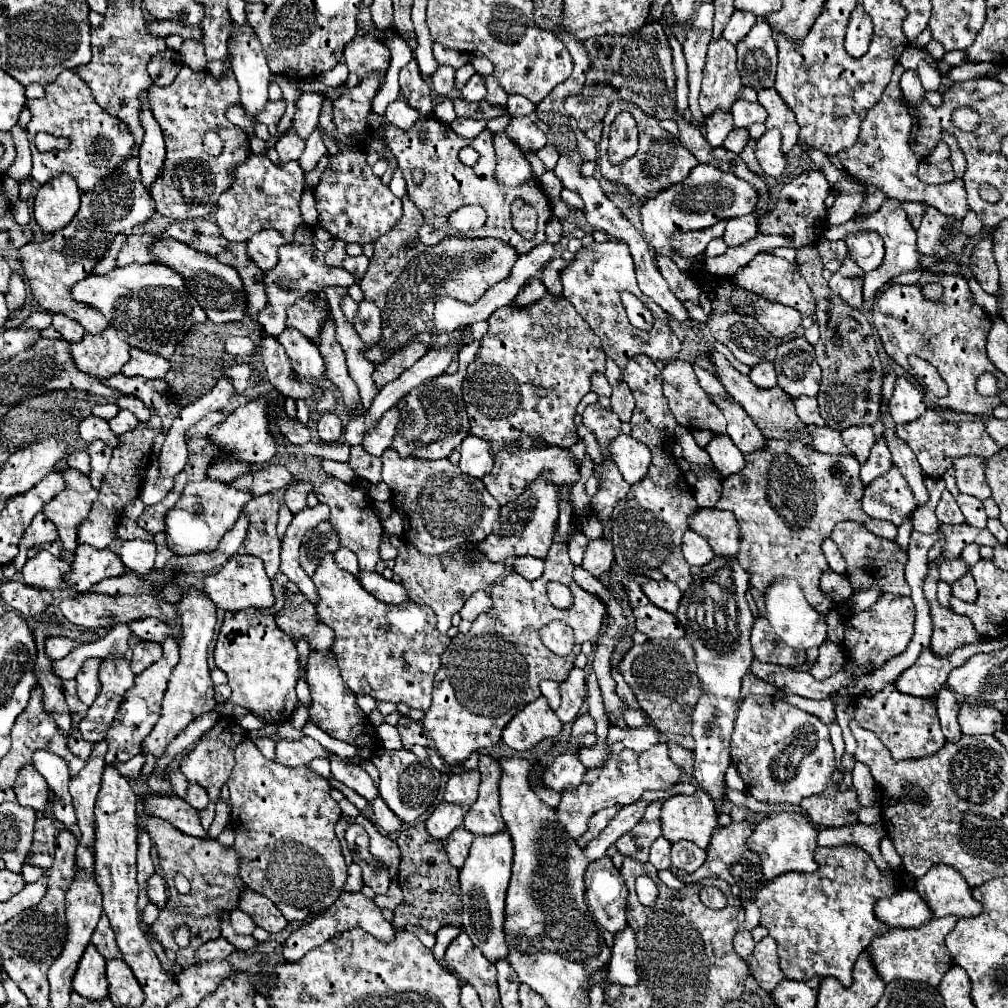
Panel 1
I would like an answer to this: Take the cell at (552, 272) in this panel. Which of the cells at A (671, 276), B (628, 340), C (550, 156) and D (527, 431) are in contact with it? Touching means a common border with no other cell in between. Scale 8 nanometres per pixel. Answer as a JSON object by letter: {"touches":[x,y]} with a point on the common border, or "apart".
{"A":"apart","B":{"touches":[561,280]},"C":"apart","D":{"touches":[553,296]}}

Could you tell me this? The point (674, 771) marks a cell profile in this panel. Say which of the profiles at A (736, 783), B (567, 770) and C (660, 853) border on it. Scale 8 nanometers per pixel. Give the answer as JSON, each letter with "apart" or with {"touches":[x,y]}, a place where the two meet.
{"A":"apart","B":{"touches":[575,786]},"C":"apart"}

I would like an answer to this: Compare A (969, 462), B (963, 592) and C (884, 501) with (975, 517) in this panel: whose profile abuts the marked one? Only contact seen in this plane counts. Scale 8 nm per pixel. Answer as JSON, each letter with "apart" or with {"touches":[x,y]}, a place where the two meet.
{"A":{"touches":[971,495]},"B":"apart","C":"apart"}

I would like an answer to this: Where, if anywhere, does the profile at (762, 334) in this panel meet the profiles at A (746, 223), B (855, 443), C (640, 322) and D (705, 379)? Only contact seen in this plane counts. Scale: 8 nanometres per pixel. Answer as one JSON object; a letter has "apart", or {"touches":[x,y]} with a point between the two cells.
{"A":"apart","B":"apart","C":"apart","D":"apart"}

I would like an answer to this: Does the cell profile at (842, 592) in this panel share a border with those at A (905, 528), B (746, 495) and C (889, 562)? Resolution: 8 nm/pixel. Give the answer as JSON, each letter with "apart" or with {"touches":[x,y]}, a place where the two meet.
{"A":"apart","B":{"touches":[825,592]},"C":{"touches":[851,585]}}

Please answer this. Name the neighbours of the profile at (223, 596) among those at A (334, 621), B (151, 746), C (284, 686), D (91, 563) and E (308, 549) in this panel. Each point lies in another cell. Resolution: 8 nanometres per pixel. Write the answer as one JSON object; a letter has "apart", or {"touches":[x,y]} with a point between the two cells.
{"A":"apart","B":{"touches":[210,598]},"C":{"touches":[244,609]},"D":"apart","E":"apart"}

